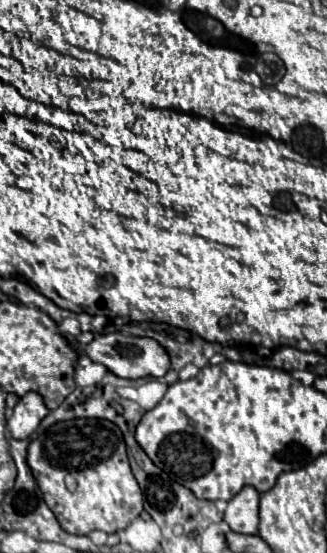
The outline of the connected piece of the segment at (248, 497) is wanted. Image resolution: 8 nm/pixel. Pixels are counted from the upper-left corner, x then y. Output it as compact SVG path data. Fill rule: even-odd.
M245 486L235 498L229 500L225 518L233 532L239 534L257 534L259 528L259 492L251 486Z

